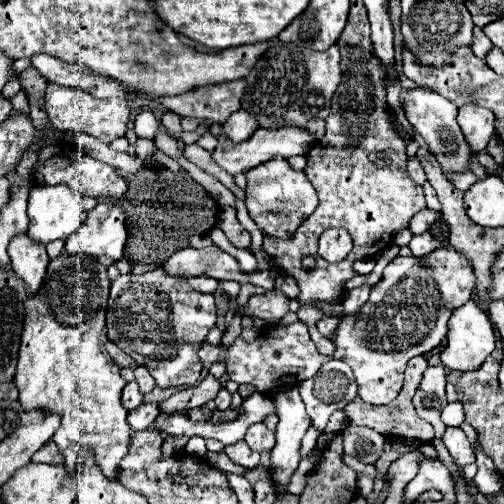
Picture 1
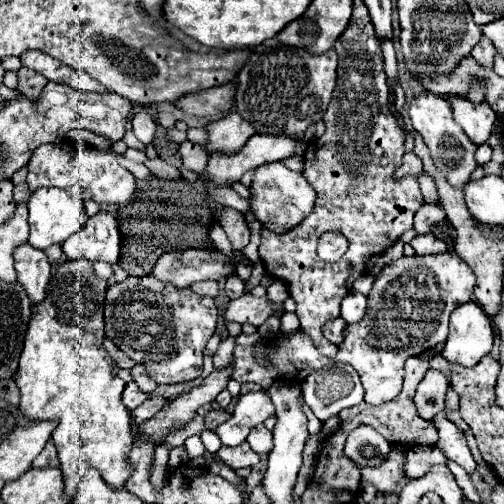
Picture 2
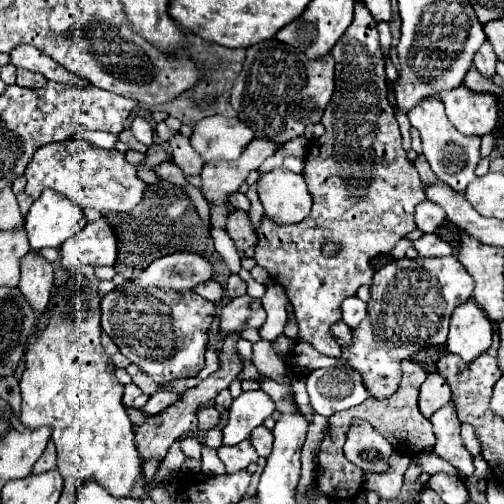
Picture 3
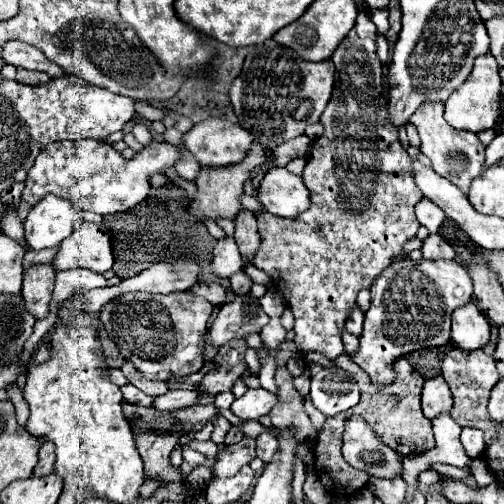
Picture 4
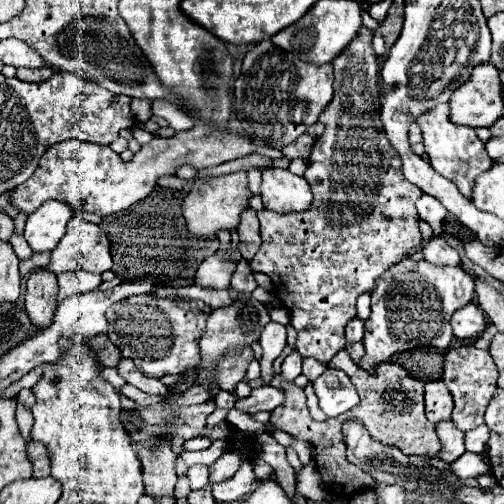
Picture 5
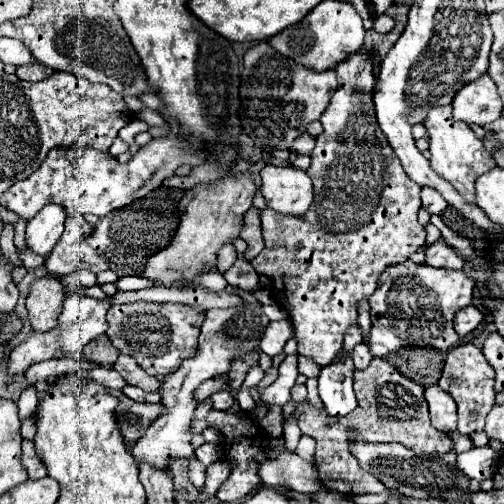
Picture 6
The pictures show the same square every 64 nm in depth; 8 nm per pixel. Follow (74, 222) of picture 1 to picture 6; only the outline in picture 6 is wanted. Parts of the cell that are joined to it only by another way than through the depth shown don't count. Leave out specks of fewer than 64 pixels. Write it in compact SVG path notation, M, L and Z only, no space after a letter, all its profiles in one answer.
M48 204L44 212L38 212L32 220L28 220L26 228L26 244L32 252L40 256L48 256L56 242L64 232L66 212L58 204Z

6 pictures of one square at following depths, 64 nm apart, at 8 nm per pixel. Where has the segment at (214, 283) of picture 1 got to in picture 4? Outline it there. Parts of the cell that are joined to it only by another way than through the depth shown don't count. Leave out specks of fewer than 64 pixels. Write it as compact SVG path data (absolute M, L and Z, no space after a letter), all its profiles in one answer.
M194 284L194 286L190 288L190 292L192 292L194 296L206 298L212 306L222 306L224 300L226 300L226 290L224 290L224 286L220 286L220 284Z

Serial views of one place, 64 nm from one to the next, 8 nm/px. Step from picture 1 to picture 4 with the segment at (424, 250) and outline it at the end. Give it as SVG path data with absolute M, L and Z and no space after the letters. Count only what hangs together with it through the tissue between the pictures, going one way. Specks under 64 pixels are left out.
M430 234L424 240L420 252L426 260L454 260L456 258L452 244L448 244L440 234Z

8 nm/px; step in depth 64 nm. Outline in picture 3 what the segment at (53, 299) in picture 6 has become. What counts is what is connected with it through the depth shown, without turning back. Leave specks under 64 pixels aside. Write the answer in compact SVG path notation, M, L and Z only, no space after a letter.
M28 252L22 260L22 278L20 278L20 292L32 306L36 314L44 314L54 282L54 268L48 260L40 258L36 252Z

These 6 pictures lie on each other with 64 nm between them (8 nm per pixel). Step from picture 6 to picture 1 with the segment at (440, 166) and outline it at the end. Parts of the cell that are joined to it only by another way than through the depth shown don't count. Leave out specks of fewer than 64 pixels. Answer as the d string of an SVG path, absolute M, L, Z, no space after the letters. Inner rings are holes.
M414 88L406 94L404 100L404 112L408 122L414 126L414 130L424 138L424 142L428 144L430 152L434 154L434 158L438 160L438 164L442 166L442 170L446 174L462 174L470 170L470 160L472 160L472 148L466 142L458 122L456 122L456 110L458 106L452 104L450 100L442 98L440 94L432 92L430 88ZM458 158L458 166L452 166L452 160Z

